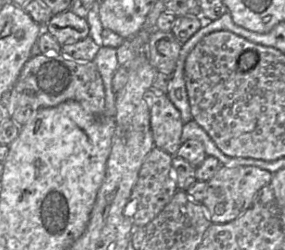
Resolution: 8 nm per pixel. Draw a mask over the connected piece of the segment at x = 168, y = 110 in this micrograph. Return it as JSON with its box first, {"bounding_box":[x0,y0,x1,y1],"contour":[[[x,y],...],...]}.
{"bounding_box":[149,88,184,156],"contour":[[[153,88],[149,94],[149,110],[154,146],[176,156],[182,144],[181,134],[184,124],[180,112],[167,94],[156,93]]]}

